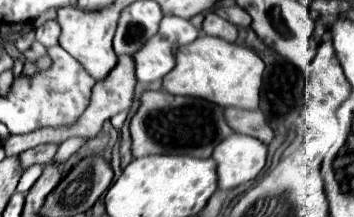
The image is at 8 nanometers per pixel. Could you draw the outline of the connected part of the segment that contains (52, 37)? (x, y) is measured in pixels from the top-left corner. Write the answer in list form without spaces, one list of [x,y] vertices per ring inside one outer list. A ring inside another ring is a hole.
[[[50,20],[46,22],[44,26],[36,28],[36,40],[40,44],[44,44],[46,48],[52,48],[52,46],[58,46],[58,36],[60,36],[60,26],[56,20]]]

